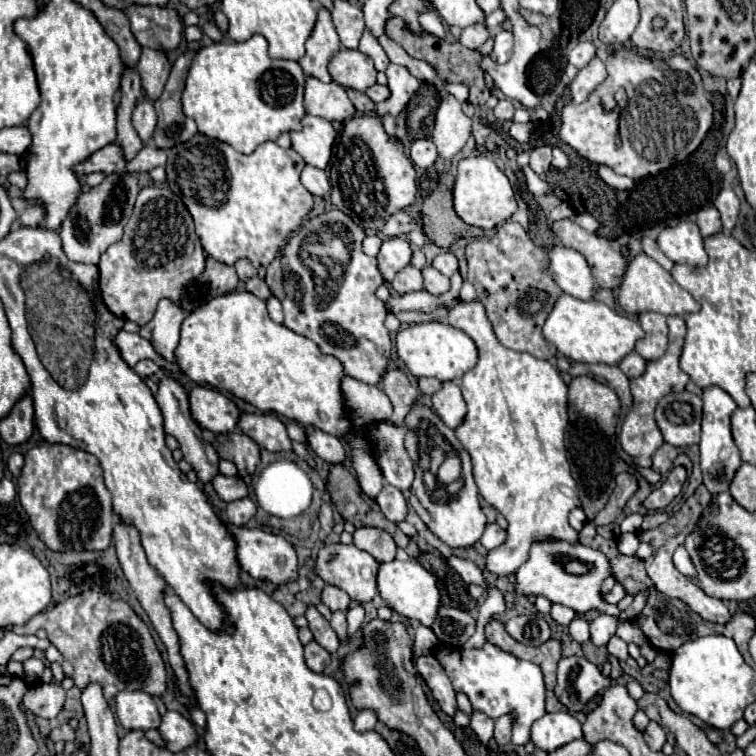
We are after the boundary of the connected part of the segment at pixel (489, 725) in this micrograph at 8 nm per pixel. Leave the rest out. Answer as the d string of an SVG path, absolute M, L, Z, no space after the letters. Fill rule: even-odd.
M472 712L472 722L470 722L470 728L478 734L478 738L482 742L488 742L492 738L492 732L494 732L494 720L490 716L484 716L484 712Z

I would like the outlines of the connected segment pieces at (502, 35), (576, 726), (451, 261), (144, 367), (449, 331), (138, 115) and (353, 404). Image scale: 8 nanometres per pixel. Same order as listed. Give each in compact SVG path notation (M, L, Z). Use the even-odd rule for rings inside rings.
M502 30L496 34L494 38L494 50L492 50L492 60L496 60L498 64L504 64L510 60L512 56L512 50L514 50L514 44L512 44L512 32L510 30Z
M568 712L544 714L532 724L532 742L544 752L554 752L576 738L584 738L582 724Z
M444 252L444 254L440 254L440 256L436 256L434 260L432 260L432 266L436 268L436 270L440 270L444 276L452 276L452 274L456 274L458 272L458 258L452 254L452 252Z
M142 360L142 362L138 362L134 366L134 372L138 376L150 376L150 374L156 374L158 370L160 370L160 366L156 362L152 362L152 360Z
M424 322L410 324L396 336L396 354L412 376L432 376L438 380L458 380L478 362L478 350L474 340L452 328L448 322Z
M138 102L132 112L132 126L136 128L144 144L152 142L152 132L156 130L156 110L152 102Z
M344 376L342 392L346 398L346 406L352 410L356 428L364 428L392 416L392 404L380 386L370 386L350 376Z

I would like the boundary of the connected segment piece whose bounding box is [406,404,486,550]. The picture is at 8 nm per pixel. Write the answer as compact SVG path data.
M416 404L412 408L412 412L406 416L406 426L410 426L410 420L428 420L432 426L436 426L436 430L454 446L454 450L458 450L458 456L462 460L462 480L464 480L464 486L462 490L458 492L456 500L448 500L444 504L438 504L438 502L432 502L430 500L430 494L426 492L424 488L424 482L422 482L422 468L416 464L416 480L410 488L410 504L412 508L416 510L416 514L422 518L422 522L428 526L430 532L434 532L444 544L448 544L450 548L460 548L460 550L468 550L472 548L476 542L480 542L480 536L484 534L484 528L486 528L486 516L480 508L480 502L478 502L478 488L474 484L474 478L472 478L472 464L470 464L470 456L468 452L462 448L462 444L456 440L454 436L454 430L450 430L430 408L422 406L422 404Z

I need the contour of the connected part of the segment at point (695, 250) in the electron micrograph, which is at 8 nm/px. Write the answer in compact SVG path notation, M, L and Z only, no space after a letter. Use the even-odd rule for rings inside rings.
M684 220L674 228L662 230L658 236L658 246L676 264L688 264L694 268L708 264L704 238L693 220Z

